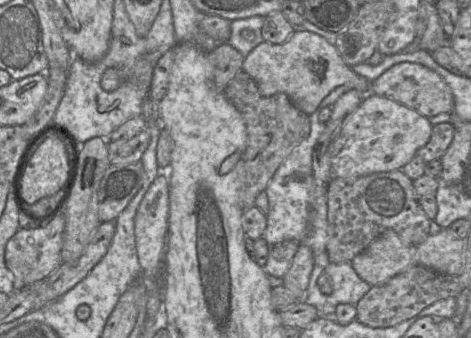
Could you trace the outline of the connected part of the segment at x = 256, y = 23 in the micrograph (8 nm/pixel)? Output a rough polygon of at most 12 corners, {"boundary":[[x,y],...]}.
{"boundary":[[263,16],[231,21],[229,43],[246,57],[262,41]]}

